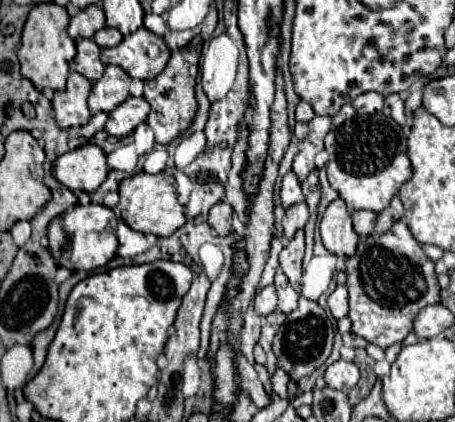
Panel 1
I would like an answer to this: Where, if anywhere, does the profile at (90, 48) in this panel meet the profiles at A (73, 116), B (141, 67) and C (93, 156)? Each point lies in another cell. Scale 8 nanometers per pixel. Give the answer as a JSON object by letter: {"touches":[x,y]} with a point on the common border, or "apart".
{"A":{"touches":[82,75]},"B":{"touches":[100,58]},"C":"apart"}

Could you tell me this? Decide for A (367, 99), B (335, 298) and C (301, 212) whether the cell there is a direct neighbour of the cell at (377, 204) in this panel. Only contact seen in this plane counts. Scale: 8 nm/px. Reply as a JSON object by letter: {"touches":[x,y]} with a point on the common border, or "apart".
{"A":{"touches":[368,114]},"B":"apart","C":"apart"}

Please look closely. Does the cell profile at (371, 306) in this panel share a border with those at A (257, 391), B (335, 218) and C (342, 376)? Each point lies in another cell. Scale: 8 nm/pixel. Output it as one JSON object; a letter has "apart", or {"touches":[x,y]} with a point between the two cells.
{"A":"apart","B":{"touches":[355,250]},"C":"apart"}

